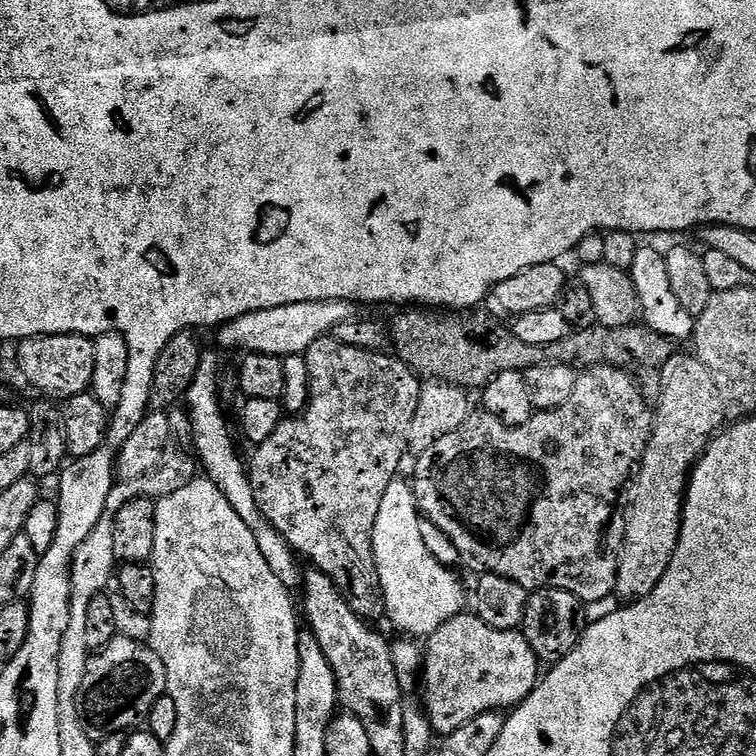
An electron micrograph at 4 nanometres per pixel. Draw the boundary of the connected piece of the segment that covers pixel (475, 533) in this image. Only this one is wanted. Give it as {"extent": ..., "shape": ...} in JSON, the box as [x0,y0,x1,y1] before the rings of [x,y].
{"extent":[411,368,650,605],"shape":[[[589,368],[581,371],[576,377],[576,385],[566,398],[562,406],[558,406],[549,412],[536,412],[525,424],[518,425],[517,428],[510,428],[507,424],[495,420],[486,411],[477,411],[478,414],[469,415],[458,430],[438,438],[434,446],[427,448],[425,452],[419,453],[416,464],[416,480],[411,481],[412,491],[416,493],[416,503],[419,511],[428,515],[428,520],[460,551],[460,556],[468,564],[473,564],[476,568],[484,568],[485,573],[501,576],[515,584],[521,584],[523,588],[529,590],[539,590],[541,588],[557,588],[566,590],[574,594],[585,605],[596,604],[599,600],[604,600],[609,595],[613,595],[616,582],[616,560],[606,557],[600,553],[600,547],[604,544],[604,527],[612,520],[612,507],[616,504],[616,499],[621,499],[622,489],[629,483],[634,469],[639,465],[640,458],[648,445],[650,435],[650,412],[644,409],[644,400],[640,397],[638,389],[632,385],[633,380],[627,373],[617,368]]]}

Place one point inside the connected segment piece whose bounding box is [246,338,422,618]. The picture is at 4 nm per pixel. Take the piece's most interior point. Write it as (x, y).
(319, 480)

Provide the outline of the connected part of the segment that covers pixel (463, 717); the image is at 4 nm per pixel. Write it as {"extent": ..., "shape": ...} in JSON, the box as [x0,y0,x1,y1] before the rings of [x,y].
{"extent":[422,614,542,737],"shape":[[[461,614],[442,622],[442,626],[438,626],[438,630],[434,630],[431,636],[427,637],[426,644],[428,649],[425,647],[422,652],[422,708],[433,733],[441,737],[450,735],[454,730],[466,726],[471,720],[476,720],[487,712],[515,708],[533,692],[542,676],[541,661],[536,659],[534,650],[528,645],[523,634],[519,631],[494,630],[474,614]]]}

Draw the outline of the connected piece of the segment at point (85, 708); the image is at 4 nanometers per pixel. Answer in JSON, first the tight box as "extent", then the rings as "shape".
{"extent":[76,635,166,742],"shape":[[[113,635],[113,640],[101,650],[100,653],[89,655],[88,668],[82,678],[82,686],[76,695],[76,709],[78,718],[82,722],[82,730],[94,742],[116,733],[127,733],[135,729],[136,724],[143,721],[150,714],[154,702],[166,692],[166,674],[158,654],[151,647],[145,646],[140,640],[132,640],[130,637]]]}

